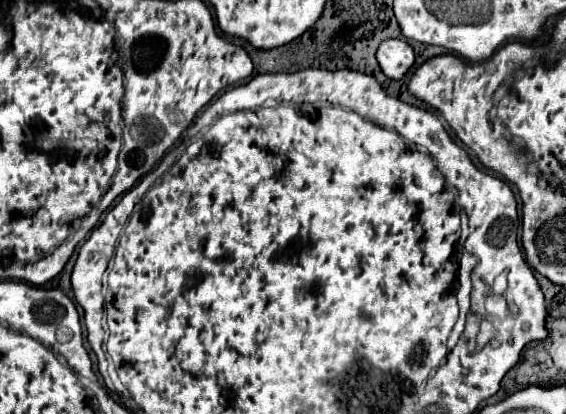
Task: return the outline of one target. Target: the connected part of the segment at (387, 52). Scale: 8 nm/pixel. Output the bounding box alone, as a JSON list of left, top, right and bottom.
[377,40,415,80]

